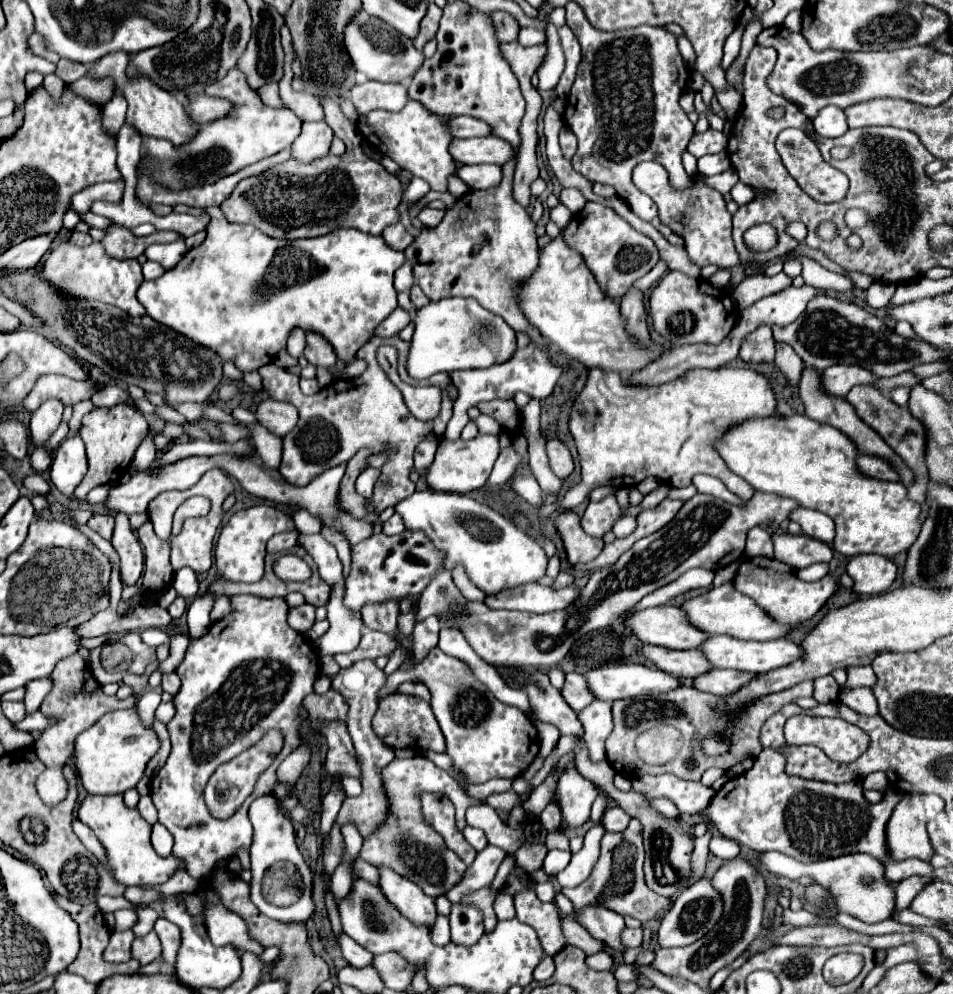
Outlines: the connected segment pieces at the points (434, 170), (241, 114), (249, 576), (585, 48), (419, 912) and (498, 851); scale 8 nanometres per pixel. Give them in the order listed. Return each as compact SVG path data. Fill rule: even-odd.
M408 100L408 104L400 112L376 110L358 120L358 130L364 140L376 142L378 150L390 156L398 166L408 170L412 176L418 176L430 184L436 192L446 192L446 178L456 174L456 162L448 154L448 144L452 136L444 132L444 120L432 112L428 112L416 100Z
M238 68L228 72L228 76L224 76L222 80L208 86L206 96L224 98L232 102L232 110L224 118L200 126L192 140L176 148L170 140L142 136L144 156L140 160L140 168L148 172L150 180L168 190L178 192L192 186L214 184L224 176L230 176L254 162L260 162L262 158L278 154L280 150L288 148L300 134L302 120L288 108L266 106L260 100L258 92L248 86L244 72L240 72ZM226 152L228 152L228 162L226 162Z
M252 506L246 510L238 510L222 528L218 544L216 544L216 564L218 564L218 574L222 574L228 580L236 582L254 582L260 580L264 574L264 554L266 554L266 542L278 534L294 530L292 518L284 516L280 508L274 506Z
M576 2L566 4L566 24L572 28L574 36L578 38L578 42L582 46L582 62L578 66L578 80L582 80L584 92L586 92L590 104L596 106L594 108L594 118L596 118L596 124L594 124L596 132L594 134L596 134L596 138L592 138L592 126L568 126L578 138L578 150L572 156L574 170L580 172L582 176L586 176L590 182L614 186L616 194L630 206L634 214L638 214L642 220L650 222L670 244L682 246L684 242L680 240L680 236L676 236L668 226L664 226L660 222L656 204L646 194L636 190L636 186L632 184L632 178L630 178L632 168L638 162L656 160L668 170L670 180L676 188L686 188L688 182L690 182L690 176L682 168L680 154L686 150L688 140L694 134L694 124L688 120L686 112L678 104L680 94L688 86L690 72L684 70L684 62L682 62L682 56L680 56L680 50L678 50L676 36L670 34L662 26L648 26L648 24L638 26L638 28L614 30L614 32L598 30L588 22L588 18L584 16L584 10Z
M378 866L378 874L382 892L386 894L388 900L392 900L392 904L396 904L396 908L400 908L404 916L408 916L408 920L426 926L434 924L436 920L434 898L424 896L422 888L416 888L416 884L412 884L408 878L400 876L392 868Z
M486 846L486 848L476 856L474 864L466 870L464 880L462 880L460 884L456 884L456 888L452 888L452 892L448 892L446 898L448 898L450 902L460 902L460 896L462 896L462 894L488 886L488 884L494 880L496 872L498 872L498 866L502 864L504 858L506 858L506 852L504 852L502 848Z

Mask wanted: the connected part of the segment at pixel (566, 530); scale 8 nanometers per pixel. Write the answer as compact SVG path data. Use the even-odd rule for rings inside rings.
M562 512L556 518L556 528L564 540L564 548L568 554L570 564L586 564L592 562L604 548L602 538L588 536L582 526L580 518L574 512Z

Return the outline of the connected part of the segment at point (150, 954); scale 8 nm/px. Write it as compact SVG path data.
M156 932L146 934L144 938L136 938L132 944L132 956L144 966L150 964L154 958L158 958L162 954L162 946L160 946L160 938Z

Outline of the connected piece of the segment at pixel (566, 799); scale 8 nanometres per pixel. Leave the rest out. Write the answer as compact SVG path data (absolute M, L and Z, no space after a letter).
M574 759L567 765L566 770L558 780L560 808L568 830L582 826L590 818L590 806L598 796L596 786L590 780L584 780L577 771Z

